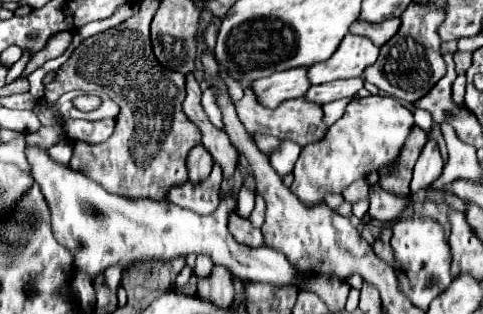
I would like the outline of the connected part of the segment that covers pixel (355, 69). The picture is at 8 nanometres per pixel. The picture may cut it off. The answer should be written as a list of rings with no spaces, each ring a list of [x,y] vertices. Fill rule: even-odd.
[[[347,33],[337,51],[327,59],[313,67],[309,67],[309,81],[313,85],[329,83],[337,79],[351,79],[361,77],[365,67],[377,61],[379,49],[367,37],[359,37]]]

